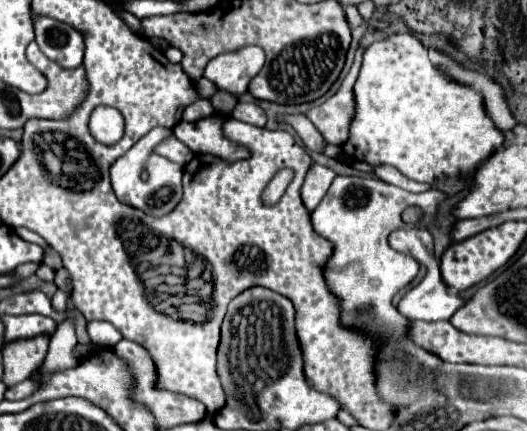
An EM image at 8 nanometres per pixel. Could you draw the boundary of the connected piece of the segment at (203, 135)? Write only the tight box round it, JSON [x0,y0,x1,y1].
[174,114,248,160]

